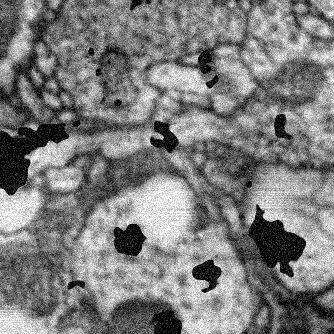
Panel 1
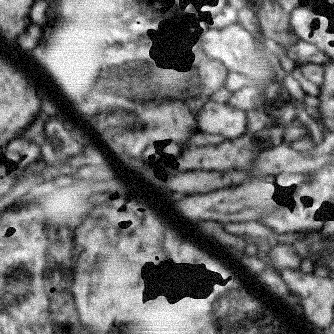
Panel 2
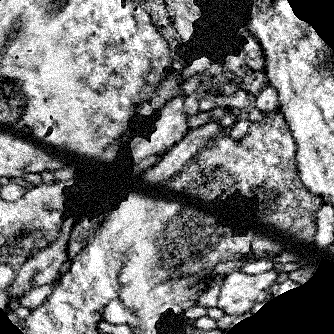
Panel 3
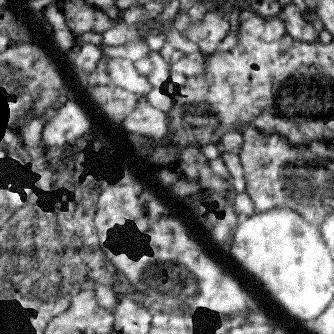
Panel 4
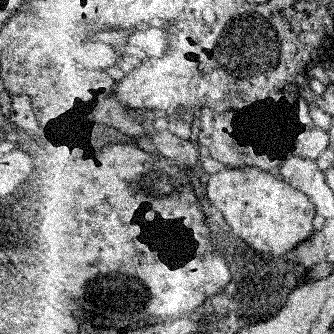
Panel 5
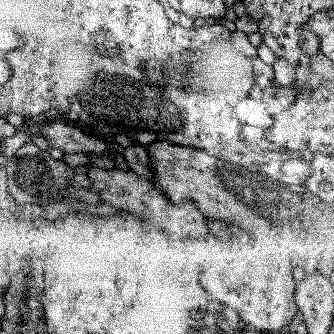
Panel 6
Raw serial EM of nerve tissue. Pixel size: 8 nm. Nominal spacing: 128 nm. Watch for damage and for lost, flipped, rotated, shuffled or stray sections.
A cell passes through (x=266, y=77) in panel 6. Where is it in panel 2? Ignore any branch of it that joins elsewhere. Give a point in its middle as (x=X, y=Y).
(x=236, y=82)

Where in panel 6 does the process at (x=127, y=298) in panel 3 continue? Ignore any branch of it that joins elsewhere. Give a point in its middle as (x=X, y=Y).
(x=275, y=100)

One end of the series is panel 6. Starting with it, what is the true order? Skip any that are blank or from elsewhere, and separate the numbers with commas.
6, 3, 2, 1, 5, 4

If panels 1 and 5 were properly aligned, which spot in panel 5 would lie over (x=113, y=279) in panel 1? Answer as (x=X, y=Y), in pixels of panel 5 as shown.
(x=75, y=256)

